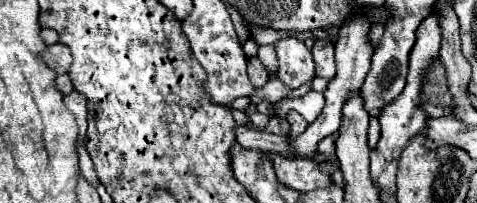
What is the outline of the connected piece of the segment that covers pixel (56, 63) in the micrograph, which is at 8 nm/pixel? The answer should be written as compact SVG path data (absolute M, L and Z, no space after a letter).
M53 44L47 46L41 52L41 58L45 60L45 64L55 72L55 74L67 74L69 66L71 66L71 52L65 44Z

